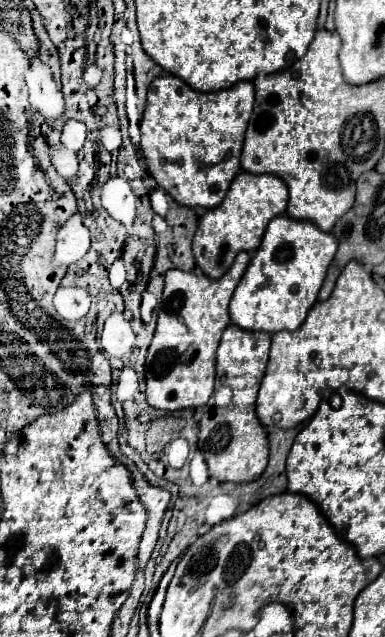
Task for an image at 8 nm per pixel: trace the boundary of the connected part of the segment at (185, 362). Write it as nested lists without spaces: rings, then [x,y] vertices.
[[[241,252],[227,274],[219,280],[209,280],[199,270],[169,270],[165,274],[165,292],[159,306],[157,330],[145,362],[145,394],[151,408],[175,412],[181,408],[199,408],[207,404],[215,388],[215,352],[223,330],[229,326],[229,300],[249,260],[251,256]]]

